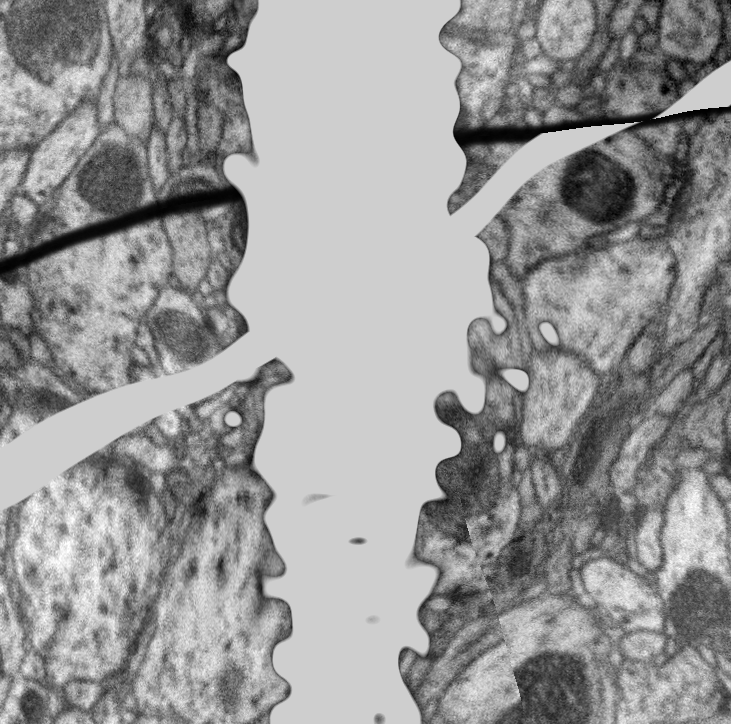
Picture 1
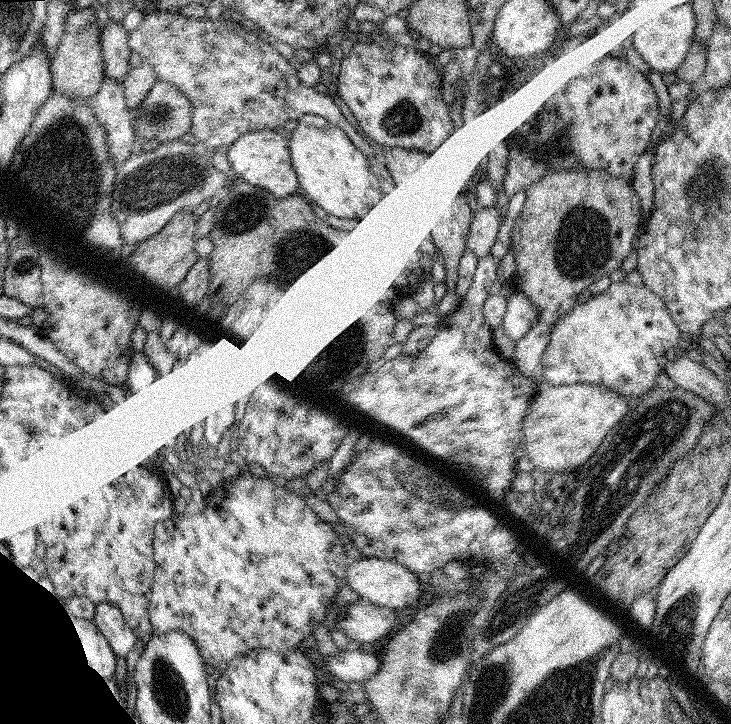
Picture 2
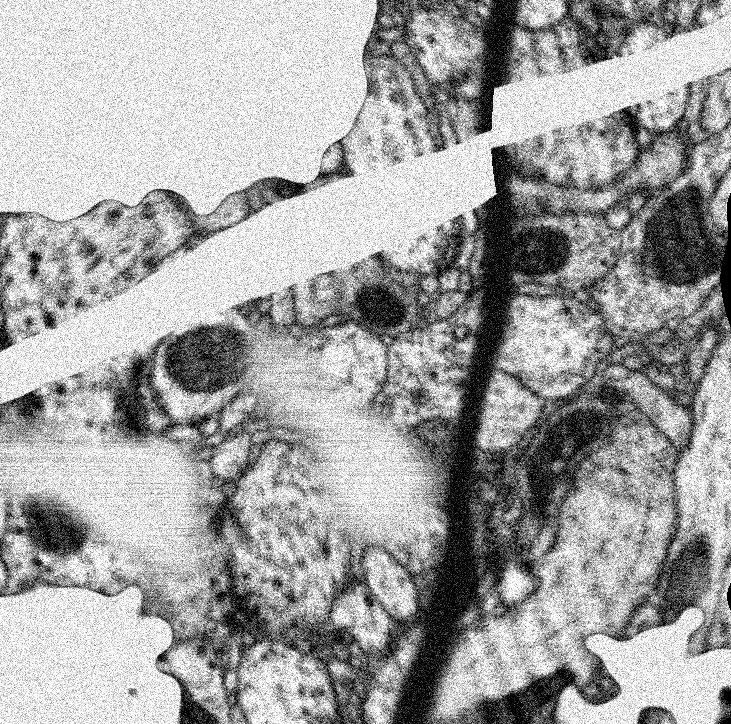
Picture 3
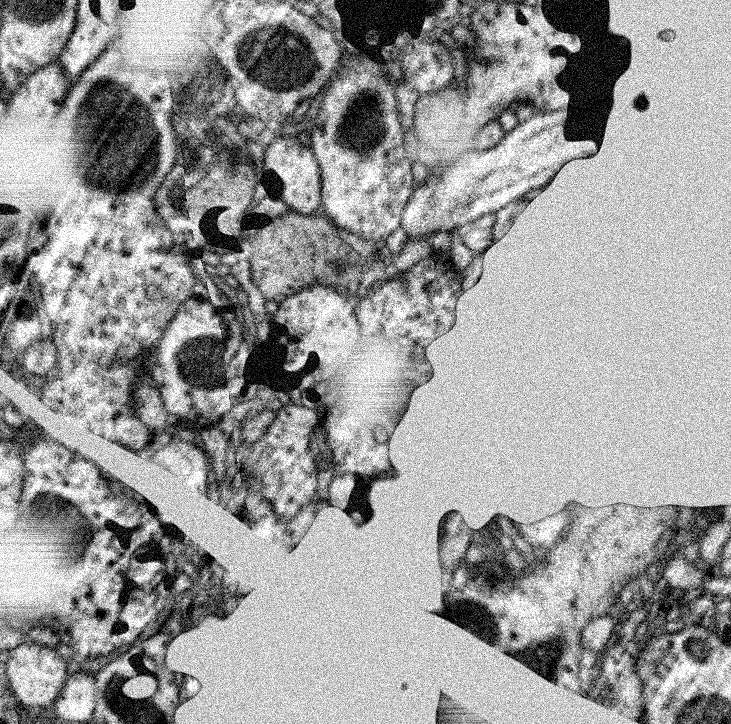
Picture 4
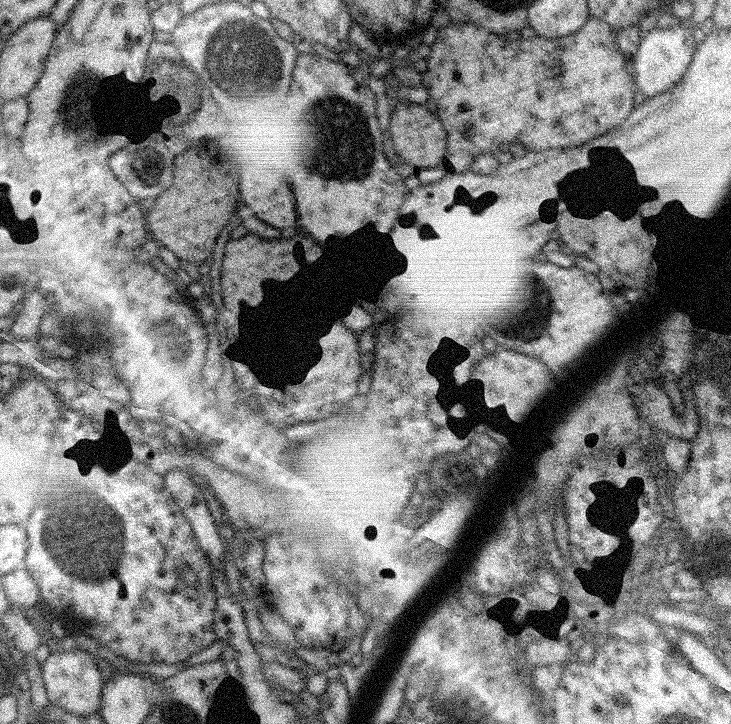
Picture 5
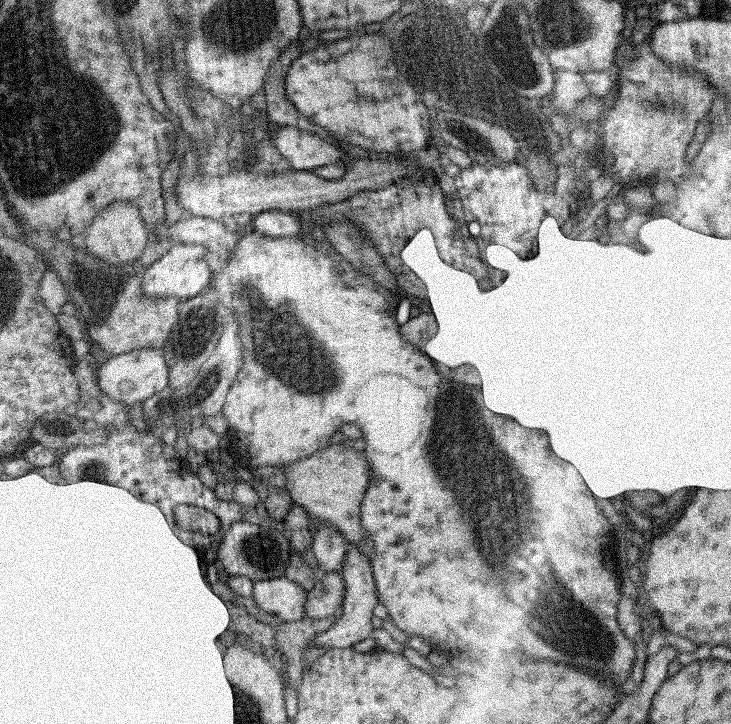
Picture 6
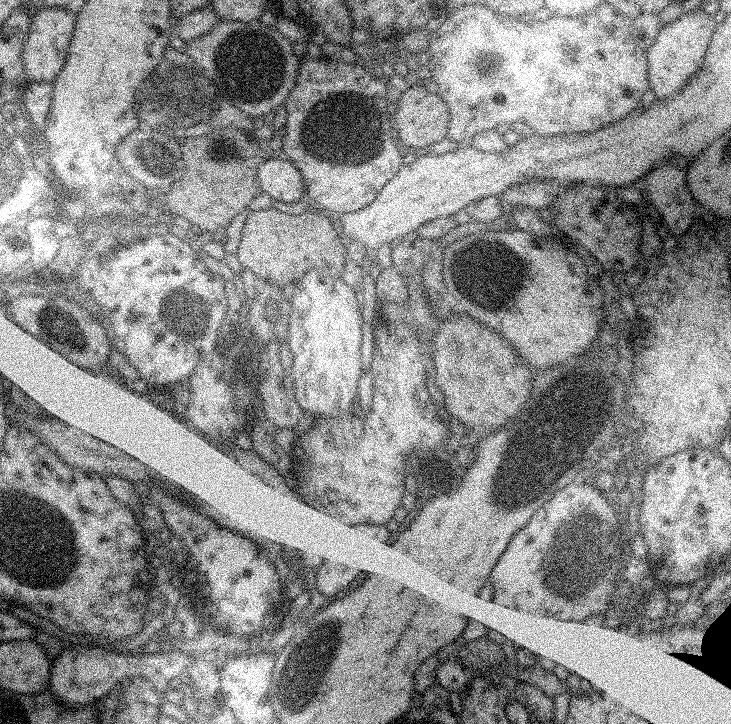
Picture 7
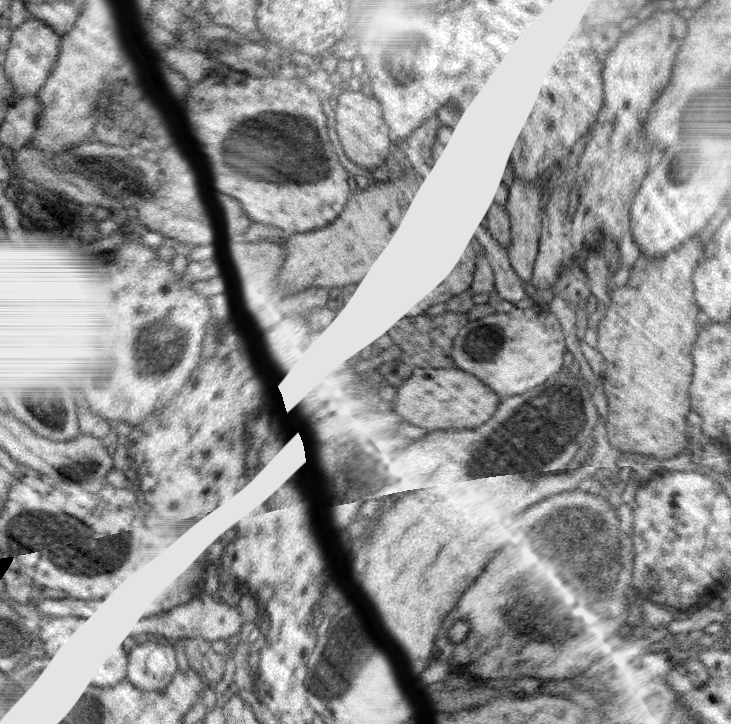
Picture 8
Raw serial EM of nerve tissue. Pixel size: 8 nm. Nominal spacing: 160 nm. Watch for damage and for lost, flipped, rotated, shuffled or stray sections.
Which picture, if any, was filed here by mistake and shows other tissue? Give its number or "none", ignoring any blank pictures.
6

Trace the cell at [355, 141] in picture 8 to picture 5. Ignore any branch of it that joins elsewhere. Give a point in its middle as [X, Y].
[419, 138]

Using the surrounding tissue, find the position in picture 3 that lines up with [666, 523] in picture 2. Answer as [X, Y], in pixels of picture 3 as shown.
[621, 516]

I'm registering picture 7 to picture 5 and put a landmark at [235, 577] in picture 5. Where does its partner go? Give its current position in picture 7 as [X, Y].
[175, 571]

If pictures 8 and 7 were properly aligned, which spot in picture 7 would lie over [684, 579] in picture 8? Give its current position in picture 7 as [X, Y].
[678, 557]

